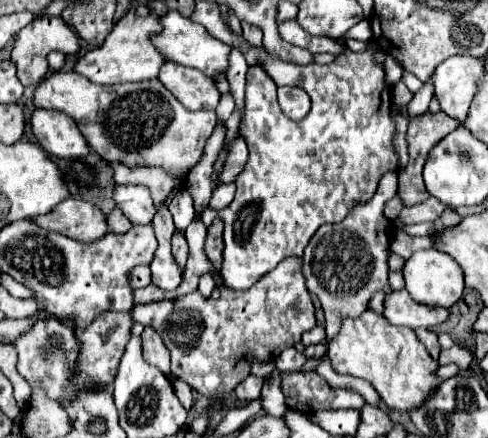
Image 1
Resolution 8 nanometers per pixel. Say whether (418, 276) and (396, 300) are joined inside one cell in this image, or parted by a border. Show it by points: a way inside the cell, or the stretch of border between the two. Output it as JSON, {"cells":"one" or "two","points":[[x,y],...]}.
{"cells":"two","points":[[405,288],[409,292],[409,295],[411,295],[411,297],[417,303],[424,303],[425,305],[448,308]]}

